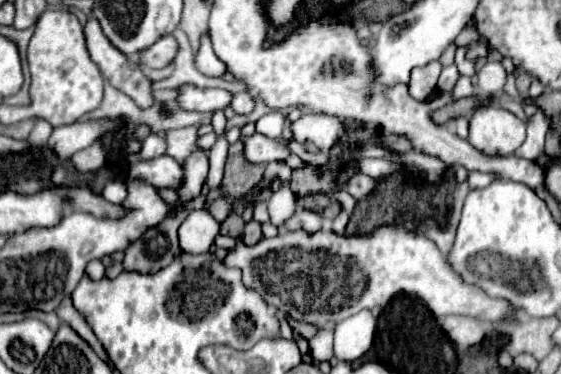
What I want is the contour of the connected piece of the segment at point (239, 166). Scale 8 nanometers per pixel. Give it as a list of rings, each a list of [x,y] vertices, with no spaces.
[[[241,142],[231,144],[225,174],[221,180],[221,190],[231,198],[249,198],[249,190],[261,180],[261,176],[263,166],[245,162],[243,144]]]

